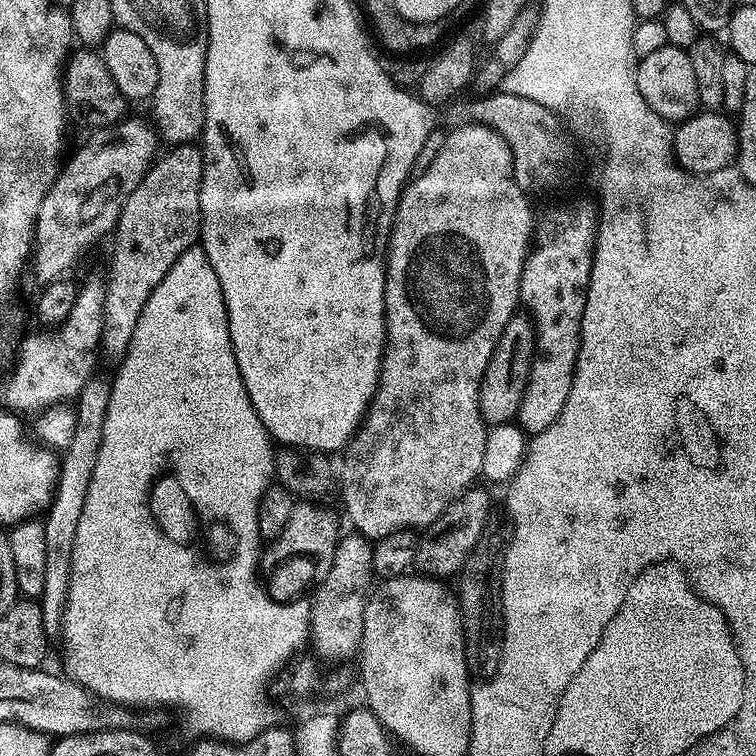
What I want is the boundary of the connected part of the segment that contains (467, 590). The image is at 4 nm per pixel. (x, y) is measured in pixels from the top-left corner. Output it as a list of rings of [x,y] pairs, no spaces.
[[[493,511],[485,523],[481,537],[454,580],[454,595],[460,606],[464,653],[469,677],[483,682],[498,674],[502,662],[504,641],[504,607],[502,606],[502,578],[504,559],[512,540],[512,522],[503,511]]]

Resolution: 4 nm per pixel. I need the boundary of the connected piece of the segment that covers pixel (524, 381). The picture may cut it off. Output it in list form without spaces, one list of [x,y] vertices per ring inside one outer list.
[[[517,314],[506,322],[502,338],[494,346],[494,354],[486,366],[486,374],[480,387],[480,413],[489,426],[515,421],[520,415],[522,398],[530,378],[532,360],[536,357],[536,326],[531,315]]]

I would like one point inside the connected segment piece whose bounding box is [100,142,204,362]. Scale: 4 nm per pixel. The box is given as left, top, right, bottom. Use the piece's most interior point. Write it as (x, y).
(161, 219)

